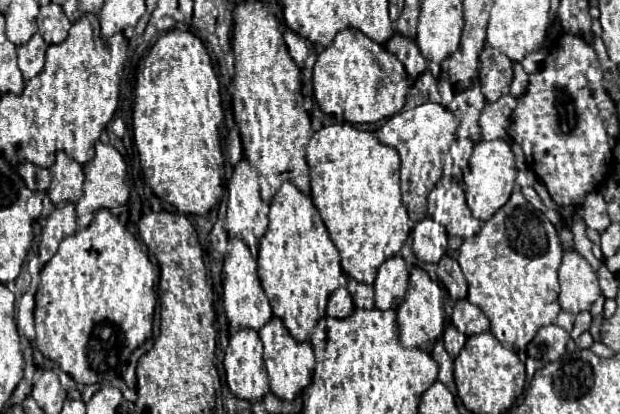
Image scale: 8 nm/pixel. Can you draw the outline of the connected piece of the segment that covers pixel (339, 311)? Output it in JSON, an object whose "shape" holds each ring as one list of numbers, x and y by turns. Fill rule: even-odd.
{"shape":[[341,277,341,285,339,289,335,289,329,297,329,303,327,303,327,315,331,317,347,317,353,313,353,299,347,291,347,279]]}

